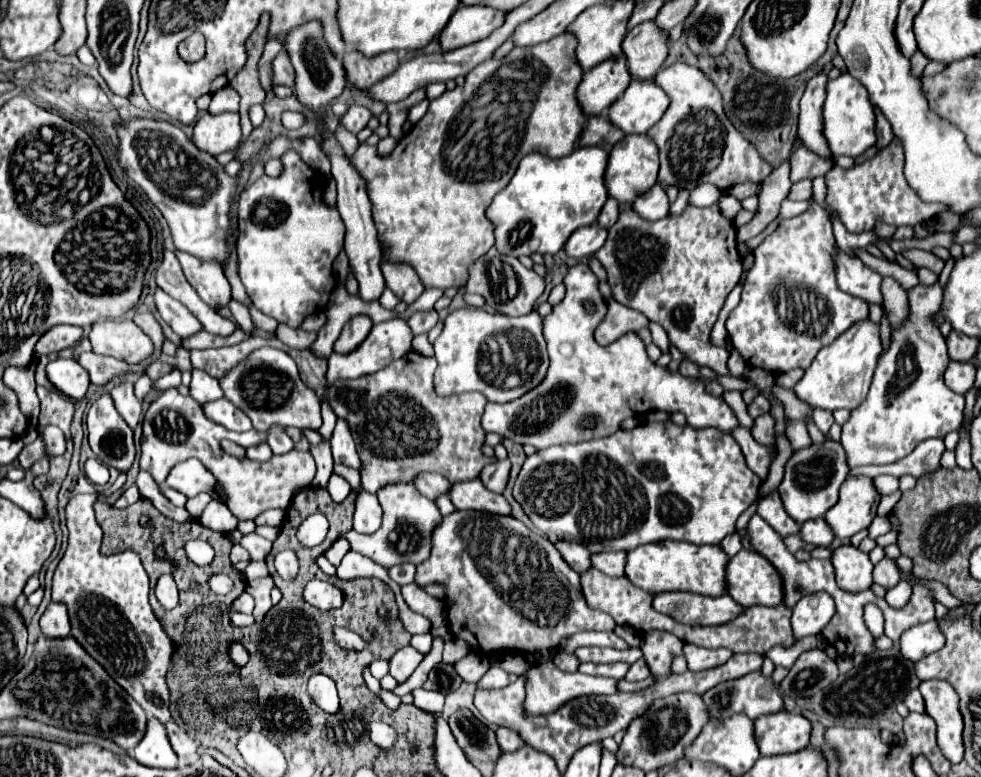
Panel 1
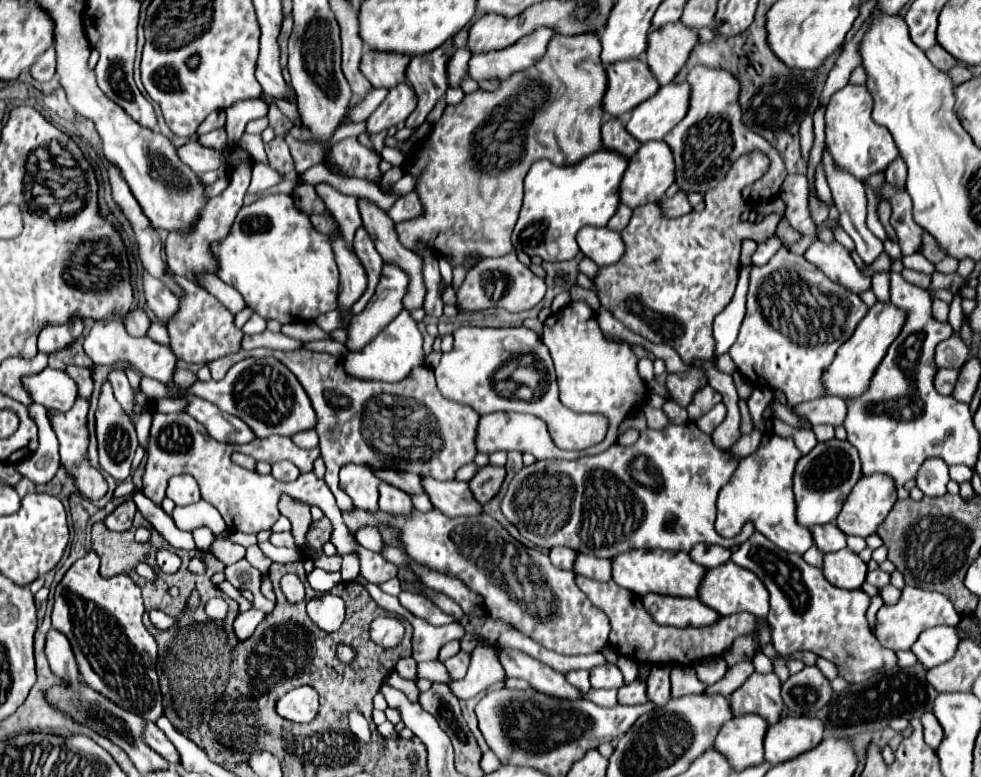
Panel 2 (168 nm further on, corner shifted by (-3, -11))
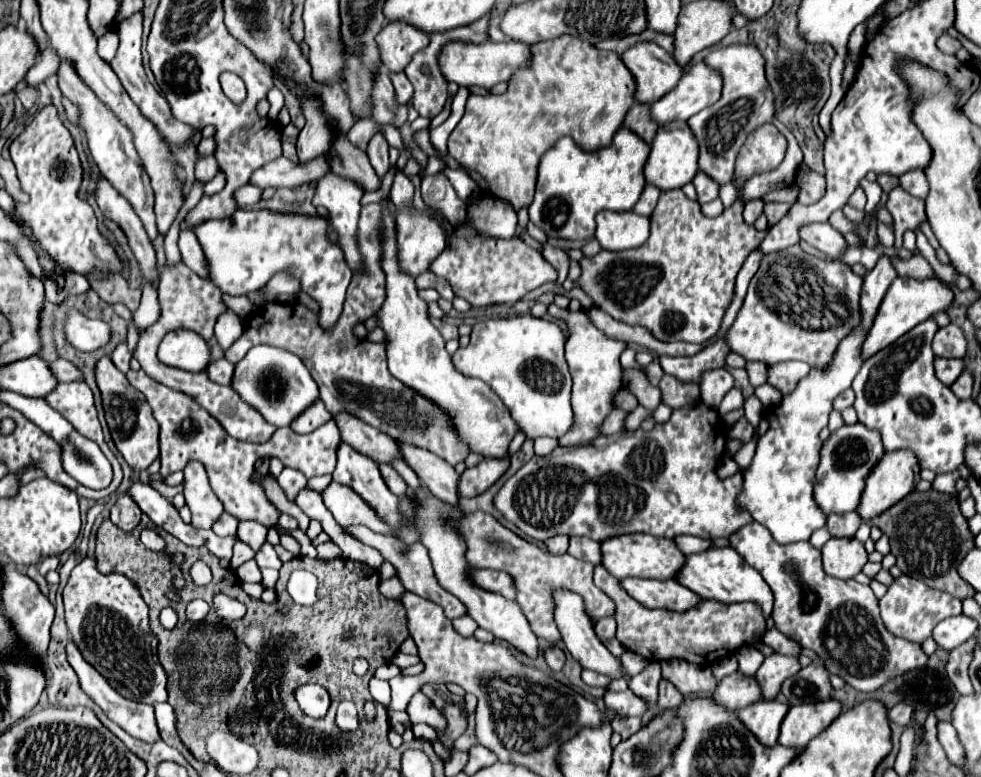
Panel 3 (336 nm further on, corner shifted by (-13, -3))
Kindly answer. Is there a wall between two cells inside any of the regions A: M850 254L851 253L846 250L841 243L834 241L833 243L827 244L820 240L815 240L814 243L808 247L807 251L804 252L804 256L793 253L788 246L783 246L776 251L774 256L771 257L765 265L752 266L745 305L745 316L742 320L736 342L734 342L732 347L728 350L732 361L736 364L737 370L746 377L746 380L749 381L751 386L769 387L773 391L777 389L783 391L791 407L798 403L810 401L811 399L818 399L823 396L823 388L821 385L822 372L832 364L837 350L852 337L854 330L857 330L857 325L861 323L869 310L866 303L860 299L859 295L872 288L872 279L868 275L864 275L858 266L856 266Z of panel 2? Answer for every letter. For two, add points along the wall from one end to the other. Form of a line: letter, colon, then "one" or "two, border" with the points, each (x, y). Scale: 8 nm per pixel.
A: two, border (802, 256), (813, 262), (839, 285), (858, 295)

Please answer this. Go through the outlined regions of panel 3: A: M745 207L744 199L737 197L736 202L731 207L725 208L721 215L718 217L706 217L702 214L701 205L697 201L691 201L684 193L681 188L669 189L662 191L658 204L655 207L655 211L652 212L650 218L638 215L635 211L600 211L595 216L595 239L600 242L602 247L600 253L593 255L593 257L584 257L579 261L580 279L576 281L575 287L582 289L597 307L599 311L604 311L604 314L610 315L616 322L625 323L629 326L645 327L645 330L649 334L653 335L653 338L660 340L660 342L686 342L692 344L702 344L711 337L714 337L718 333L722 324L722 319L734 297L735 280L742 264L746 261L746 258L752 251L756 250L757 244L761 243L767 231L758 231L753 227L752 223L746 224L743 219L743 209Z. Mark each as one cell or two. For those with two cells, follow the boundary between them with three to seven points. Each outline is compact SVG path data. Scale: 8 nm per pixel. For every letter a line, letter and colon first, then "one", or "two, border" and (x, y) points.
A: two, border (649, 218), (649, 234), (640, 246), (617, 251), (602, 249)

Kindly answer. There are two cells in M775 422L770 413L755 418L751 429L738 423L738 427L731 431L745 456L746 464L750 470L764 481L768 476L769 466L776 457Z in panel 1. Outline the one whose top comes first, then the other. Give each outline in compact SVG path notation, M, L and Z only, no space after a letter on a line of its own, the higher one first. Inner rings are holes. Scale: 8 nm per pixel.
M765 413L762 416L755 418L750 432L755 441L765 446L775 446L776 432L774 430L775 422L770 413Z
M740 423L730 433L741 447L749 469L755 472L755 475L759 476L761 481L764 481L768 477L769 466L776 457L777 450L775 447L759 444L753 439L750 429Z

